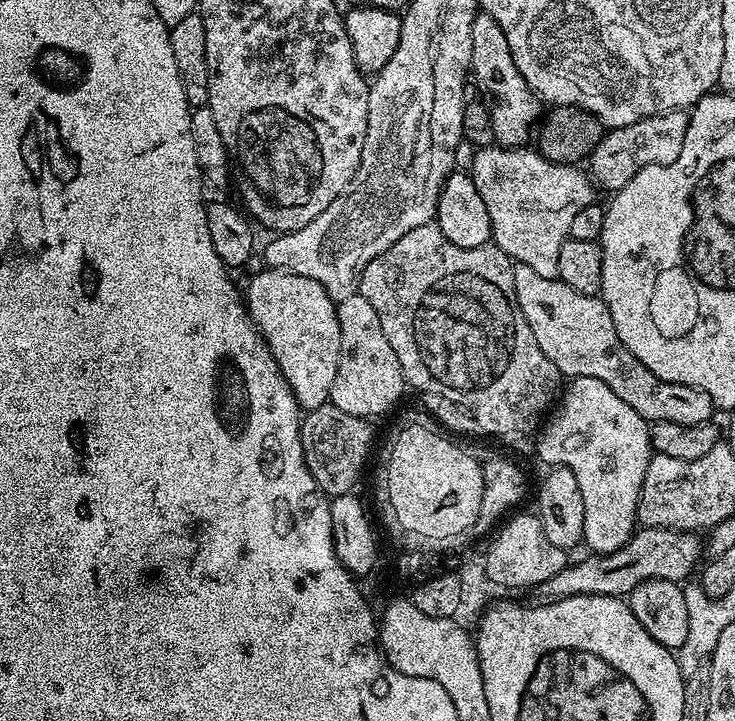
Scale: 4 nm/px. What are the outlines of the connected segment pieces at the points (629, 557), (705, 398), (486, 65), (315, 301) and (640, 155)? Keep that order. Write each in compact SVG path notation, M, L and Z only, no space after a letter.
M640 526L618 550L603 554L588 554L585 557L581 564L569 563L567 568L558 570L554 578L542 582L538 589L539 595L544 595L541 596L544 598L551 597L552 600L561 600L578 594L602 594L624 598L644 580L687 581L689 579L687 576L692 571L693 575L701 563L702 540L694 532Z
M513 263L514 270L514 294L518 298L518 306L522 310L522 318L530 322L530 330L534 330L534 339L538 341L538 346L542 346L542 354L558 366L561 377L571 378L581 376L582 378L598 378L598 382L606 382L626 406L638 410L642 419L657 424L658 422L678 422L678 426L698 426L707 424L713 419L714 405L710 394L706 394L697 388L682 386L674 382L660 380L626 350L626 346L620 344L618 330L614 330L614 318L610 318L610 310L606 302L599 295L587 296L578 294L570 286L566 286L559 278L551 280L542 278L535 270L530 270L530 266Z
M483 10L477 11L474 27L470 33L470 42L472 43L471 75L496 99L496 105L491 105L490 108L495 143L501 148L518 148L527 145L541 119L542 101L530 90L526 78L518 74L518 66L514 66L510 46L506 46L506 38L502 34L502 26L498 26L498 22L490 18L490 14L486 14Z
M280 268L263 270L248 284L246 288L246 303L248 315L253 324L264 337L270 354L290 390L294 394L296 403L301 409L317 408L329 403L328 395L334 386L334 374L338 374L338 358L340 357L340 327L336 317L337 301L326 294L326 290L314 278L302 278L302 274L284 272Z
M684 110L659 112L656 116L642 118L630 126L605 131L602 142L598 142L590 157L590 175L593 181L601 189L609 188L609 193L614 194L626 186L626 182L634 178L638 170L648 165L669 165L681 153L688 129L688 117L689 113Z

